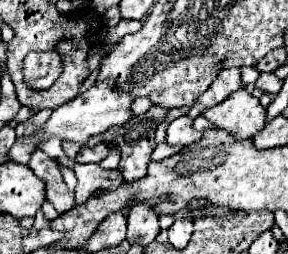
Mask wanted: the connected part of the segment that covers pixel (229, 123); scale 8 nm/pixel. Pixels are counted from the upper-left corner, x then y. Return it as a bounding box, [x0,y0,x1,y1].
[203,89,267,139]

